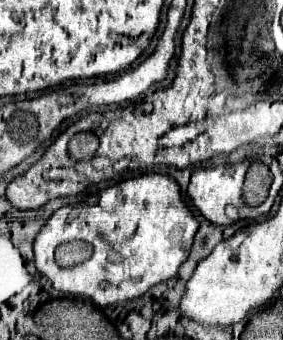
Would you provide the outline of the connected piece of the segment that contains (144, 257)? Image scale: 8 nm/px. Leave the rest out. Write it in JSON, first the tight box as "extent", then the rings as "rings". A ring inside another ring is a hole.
{"extent":[33,174,199,308],"rings":[[[145,174],[138,177],[100,191],[98,203],[87,212],[77,214],[73,206],[59,208],[41,228],[33,244],[35,266],[55,290],[89,296],[97,306],[105,308],[139,298],[151,286],[167,282],[177,274],[179,266],[187,260],[199,222],[183,204],[181,188],[171,176]],[[71,240],[93,244],[95,254],[83,264],[61,268],[55,264],[53,252],[59,244]]]}

